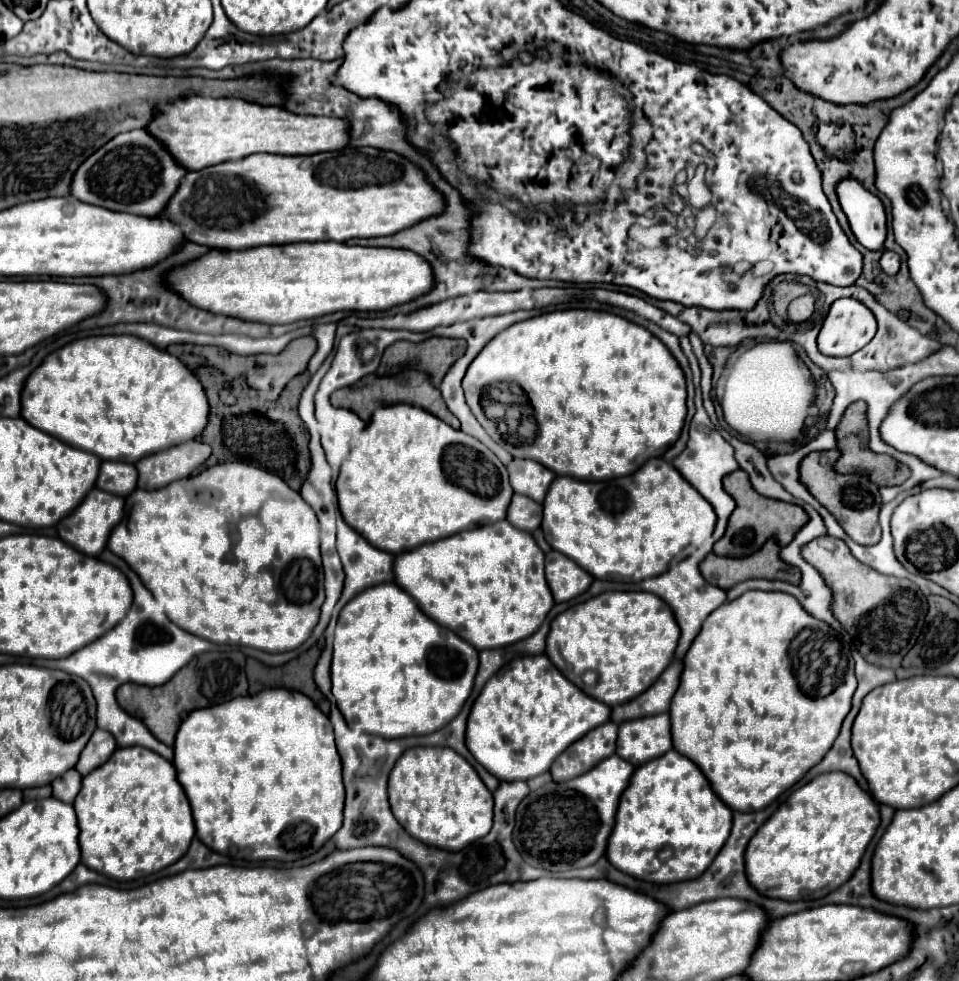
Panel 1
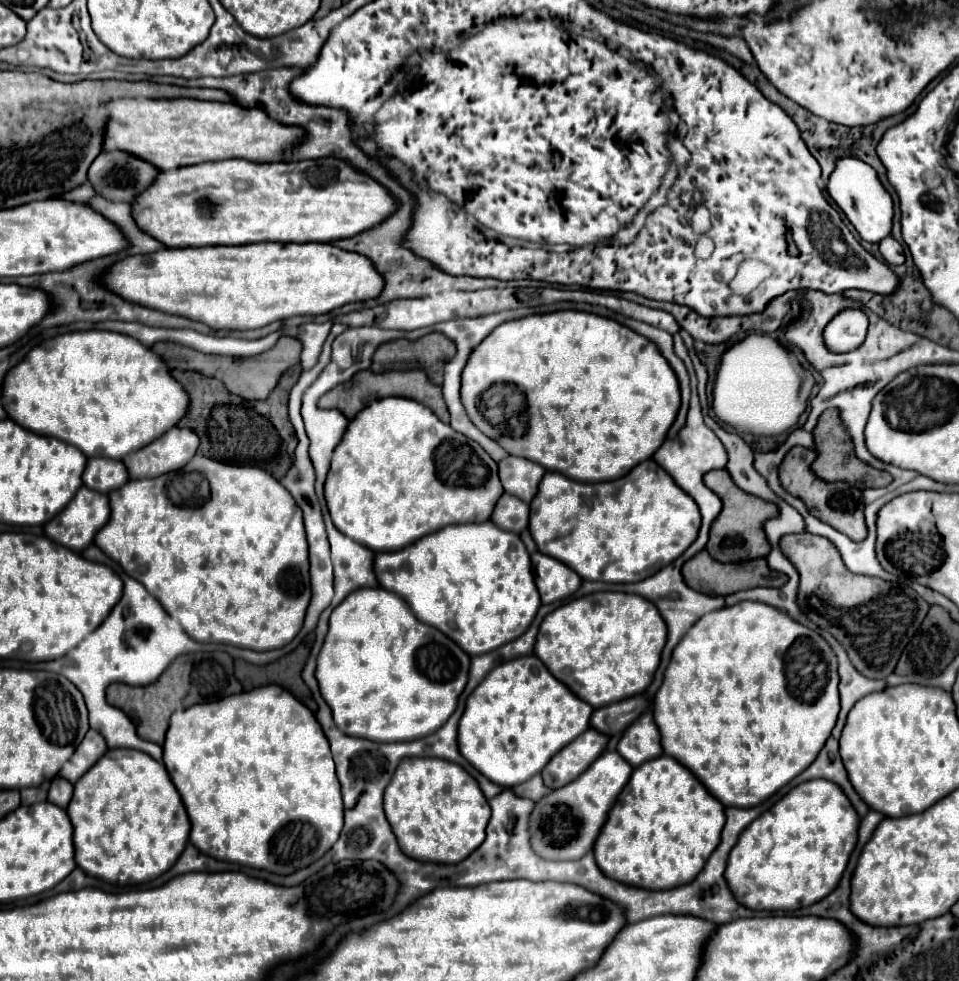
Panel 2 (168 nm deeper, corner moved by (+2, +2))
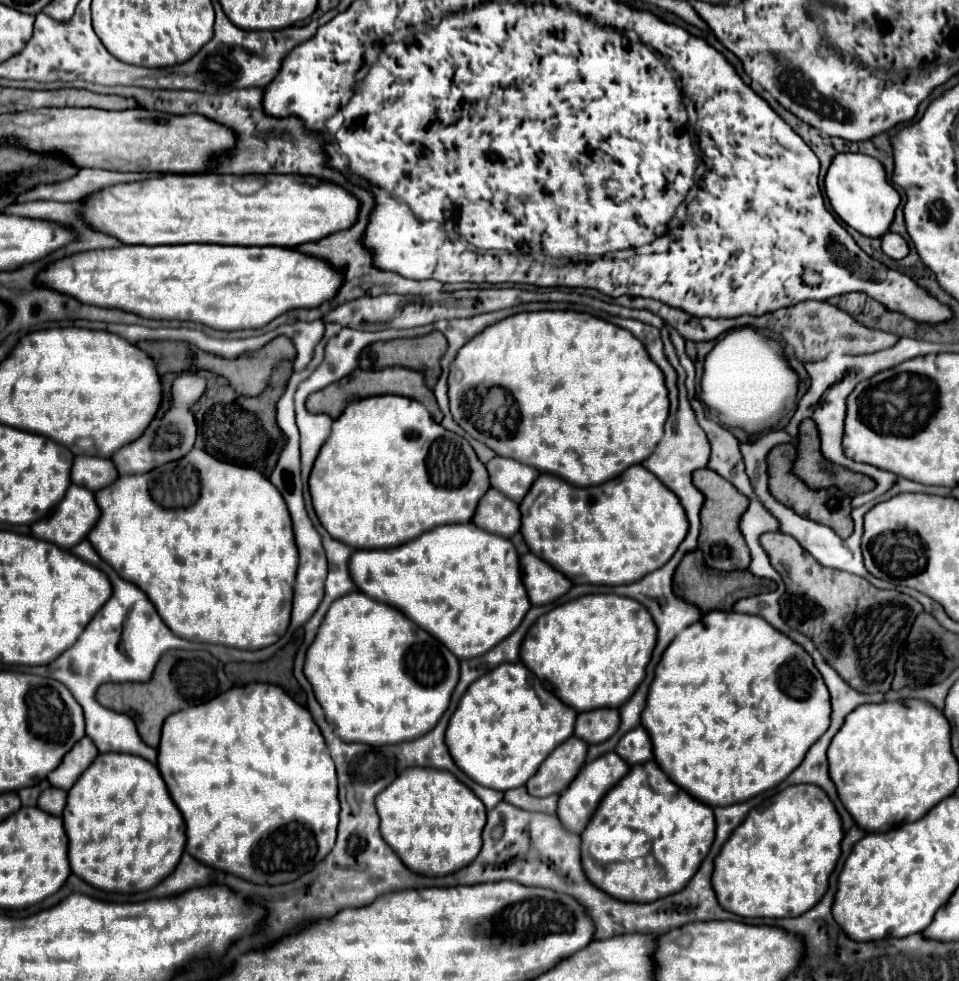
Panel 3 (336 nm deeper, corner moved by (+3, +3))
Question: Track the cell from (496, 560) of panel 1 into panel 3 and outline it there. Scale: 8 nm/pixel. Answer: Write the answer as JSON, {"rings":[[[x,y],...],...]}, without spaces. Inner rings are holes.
{"rings":[[[474,522],[436,526],[396,548],[356,550],[356,554],[352,554],[352,578],[356,578],[360,592],[380,598],[380,602],[388,602],[402,614],[408,614],[412,622],[422,630],[428,630],[434,638],[440,638],[440,642],[444,642],[460,660],[476,658],[508,638],[532,606],[522,582],[514,544],[508,538],[478,528]]]}

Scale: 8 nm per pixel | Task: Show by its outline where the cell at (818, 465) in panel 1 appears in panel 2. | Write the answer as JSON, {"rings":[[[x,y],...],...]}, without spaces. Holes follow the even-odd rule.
{"rings":[[[793,447],[785,459],[781,461],[779,467],[779,479],[781,485],[785,487],[785,491],[789,491],[793,497],[799,497],[809,513],[813,513],[813,517],[821,519],[823,523],[831,525],[833,529],[841,531],[843,535],[847,535],[851,541],[863,541],[867,535],[867,527],[865,527],[865,519],[863,519],[863,495],[857,487],[849,485],[849,483],[827,483],[821,481],[819,477],[813,475],[811,471],[811,463],[815,459],[815,451],[813,449],[805,449],[805,447]]]}

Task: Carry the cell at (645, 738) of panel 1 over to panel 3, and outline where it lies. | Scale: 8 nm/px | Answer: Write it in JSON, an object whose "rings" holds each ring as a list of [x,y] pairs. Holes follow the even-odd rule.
{"rings":[[[636,726],[628,734],[624,734],[616,746],[616,754],[624,758],[630,766],[636,766],[640,762],[648,762],[654,758],[652,754],[652,742],[644,726]]]}

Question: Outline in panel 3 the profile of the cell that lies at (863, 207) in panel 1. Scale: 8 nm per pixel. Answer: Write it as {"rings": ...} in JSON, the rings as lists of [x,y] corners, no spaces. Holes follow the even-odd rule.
{"rings":[[[836,154],[824,180],[824,192],[834,212],[850,228],[868,238],[880,238],[888,232],[894,220],[894,210],[900,204],[900,194],[886,182],[882,164],[866,154]]]}

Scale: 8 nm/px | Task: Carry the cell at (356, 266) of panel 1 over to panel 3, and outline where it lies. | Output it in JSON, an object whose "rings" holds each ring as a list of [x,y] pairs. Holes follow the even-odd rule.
{"rings":[[[178,244],[178,246],[120,246],[112,250],[94,250],[62,258],[48,266],[40,276],[46,286],[70,294],[84,304],[120,308],[142,318],[154,320],[190,320],[216,330],[264,328],[288,310],[318,308],[336,298],[344,286],[344,274],[328,266],[322,258],[300,254],[284,246],[220,246],[220,244]]]}

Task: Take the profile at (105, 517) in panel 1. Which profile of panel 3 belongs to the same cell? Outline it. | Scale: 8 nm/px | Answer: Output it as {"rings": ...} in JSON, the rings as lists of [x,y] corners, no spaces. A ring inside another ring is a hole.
{"rings":[[[72,484],[56,510],[48,518],[34,522],[30,528],[32,536],[44,538],[46,542],[56,542],[56,546],[70,550],[88,536],[98,518],[100,508],[94,494],[82,486]]]}

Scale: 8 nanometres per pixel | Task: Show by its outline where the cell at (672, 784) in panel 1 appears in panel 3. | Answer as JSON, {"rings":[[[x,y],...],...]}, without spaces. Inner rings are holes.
{"rings":[[[654,762],[632,766],[630,772],[602,798],[592,822],[588,822],[582,838],[582,866],[584,872],[612,898],[626,898],[626,902],[652,902],[656,898],[682,890],[700,862],[710,852],[716,834],[716,818],[708,804],[698,802],[686,790],[676,786],[668,774]]]}

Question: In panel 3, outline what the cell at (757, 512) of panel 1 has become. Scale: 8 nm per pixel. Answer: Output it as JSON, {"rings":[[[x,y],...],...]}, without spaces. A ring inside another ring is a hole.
{"rings":[[[710,468],[694,472],[694,486],[706,496],[702,506],[702,530],[698,538],[698,548],[704,552],[704,562],[716,570],[744,570],[750,566],[750,550],[740,532],[740,518],[748,508],[748,498],[740,494],[728,480]]]}

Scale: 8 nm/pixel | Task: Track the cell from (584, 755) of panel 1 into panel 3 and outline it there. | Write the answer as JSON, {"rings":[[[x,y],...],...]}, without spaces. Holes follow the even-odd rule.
{"rings":[[[578,736],[562,742],[540,766],[540,770],[528,780],[526,788],[532,796],[550,796],[560,794],[578,774],[586,762],[588,744]]]}

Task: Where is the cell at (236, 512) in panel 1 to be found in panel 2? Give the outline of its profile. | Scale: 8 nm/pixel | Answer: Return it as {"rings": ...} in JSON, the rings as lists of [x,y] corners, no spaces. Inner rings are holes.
{"rings":[[[195,455],[183,469],[171,471],[165,475],[159,475],[157,479],[137,479],[125,483],[125,487],[109,493],[109,505],[111,505],[111,517],[109,523],[95,535],[95,545],[111,557],[115,563],[123,567],[125,573],[129,573],[133,579],[145,585],[149,593],[155,595],[155,599],[161,603],[161,607],[181,623],[185,633],[199,641],[199,643],[223,643],[233,647],[243,647],[251,651],[271,651],[285,647],[303,627],[305,611],[311,601],[311,585],[309,585],[309,553],[307,553],[307,539],[303,529],[303,515],[297,507],[295,499],[289,495],[289,491],[275,481],[269,473],[265,473],[259,467],[237,467],[237,465],[225,465],[201,455]]]}

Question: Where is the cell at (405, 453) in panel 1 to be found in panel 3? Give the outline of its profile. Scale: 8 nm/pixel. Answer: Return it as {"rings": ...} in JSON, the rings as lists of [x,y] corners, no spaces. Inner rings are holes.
{"rings":[[[400,396],[350,402],[342,416],[334,420],[308,482],[322,526],[332,538],[340,538],[340,542],[348,542],[356,550],[400,546],[436,526],[470,522],[480,498],[490,488],[488,470],[468,440],[436,424],[420,402]]]}

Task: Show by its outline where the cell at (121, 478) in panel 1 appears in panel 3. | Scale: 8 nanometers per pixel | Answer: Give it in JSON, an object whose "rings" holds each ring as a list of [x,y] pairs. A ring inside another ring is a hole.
{"rings":[[[76,456],[72,466],[72,482],[84,486],[92,492],[98,492],[104,486],[110,486],[118,478],[116,466],[112,460],[98,456]]]}

